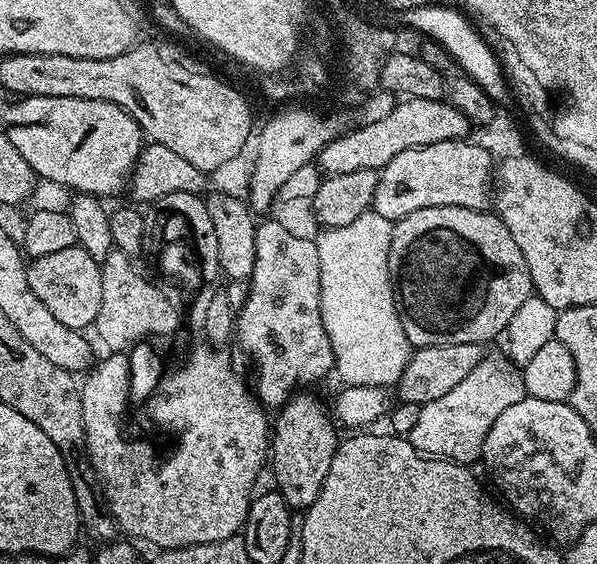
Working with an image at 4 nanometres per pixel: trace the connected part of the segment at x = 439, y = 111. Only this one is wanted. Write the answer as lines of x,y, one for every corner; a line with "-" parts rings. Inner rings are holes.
408,97
401,100
384,119
369,125
361,124
358,129
351,128
340,137
330,142
318,156
318,165
325,174
360,171
362,169
384,168
390,159
394,159
397,151
402,149
417,149
430,143
443,141
459,141
469,136
470,122
466,115
456,110
455,104
441,99
418,99

